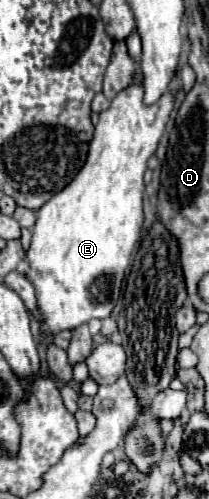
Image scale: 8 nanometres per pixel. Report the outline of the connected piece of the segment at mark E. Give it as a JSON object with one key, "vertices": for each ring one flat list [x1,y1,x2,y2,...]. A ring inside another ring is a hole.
{"vertices":[[175,75,169,83,169,91,165,91,165,95,161,95,161,99,153,105,143,103,141,77,135,79,129,87,125,87,125,91,119,91,113,97,109,109,99,113,99,123,95,125,95,133,89,143,87,161,81,167,81,171,63,191,53,195,53,199,49,199,37,211,37,223,35,223,31,247,27,251,27,259,31,265,27,279,35,285,39,311,45,317,41,325,43,343,49,343,53,339,53,333,57,331,75,329,93,317,105,319,107,315,111,315,121,295,121,285,131,265,133,251,141,241,141,229,145,221,143,173,147,171,147,161,155,153,159,139,165,133,169,113,175,105,177,87,179,87,179,77]]}

